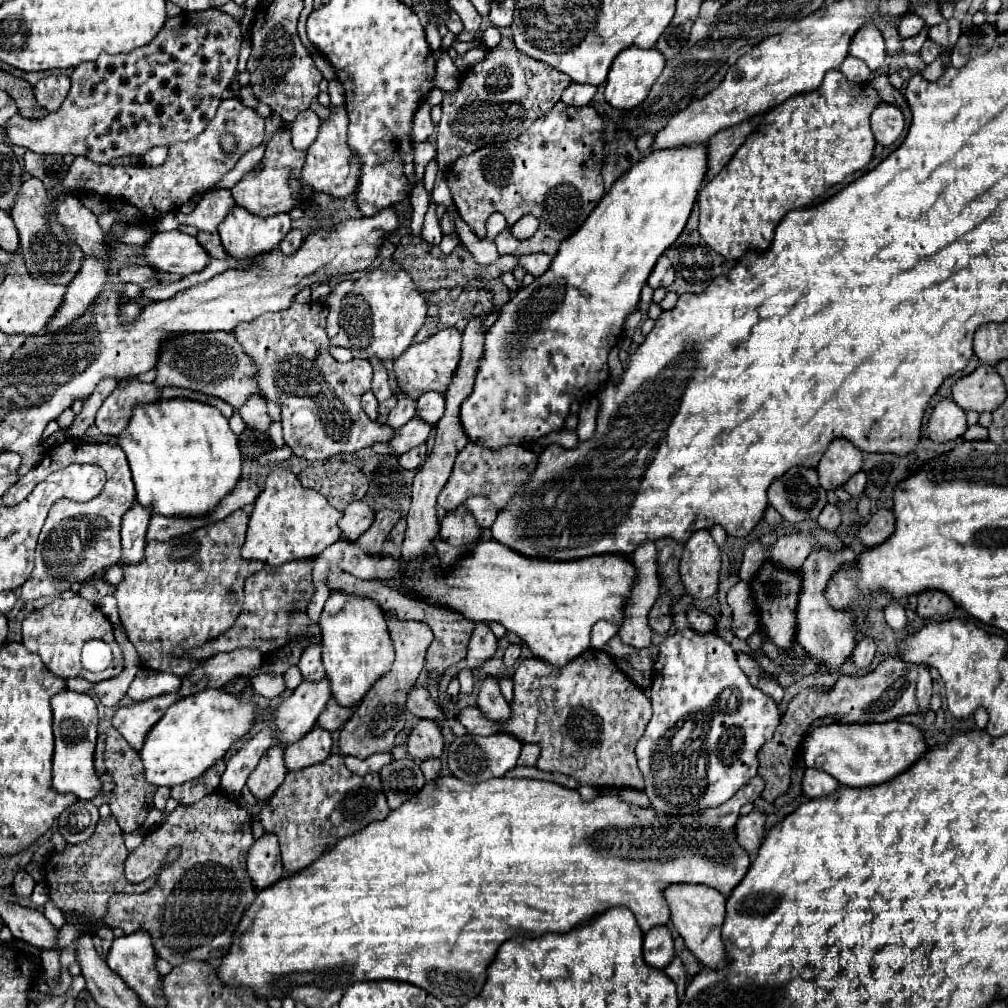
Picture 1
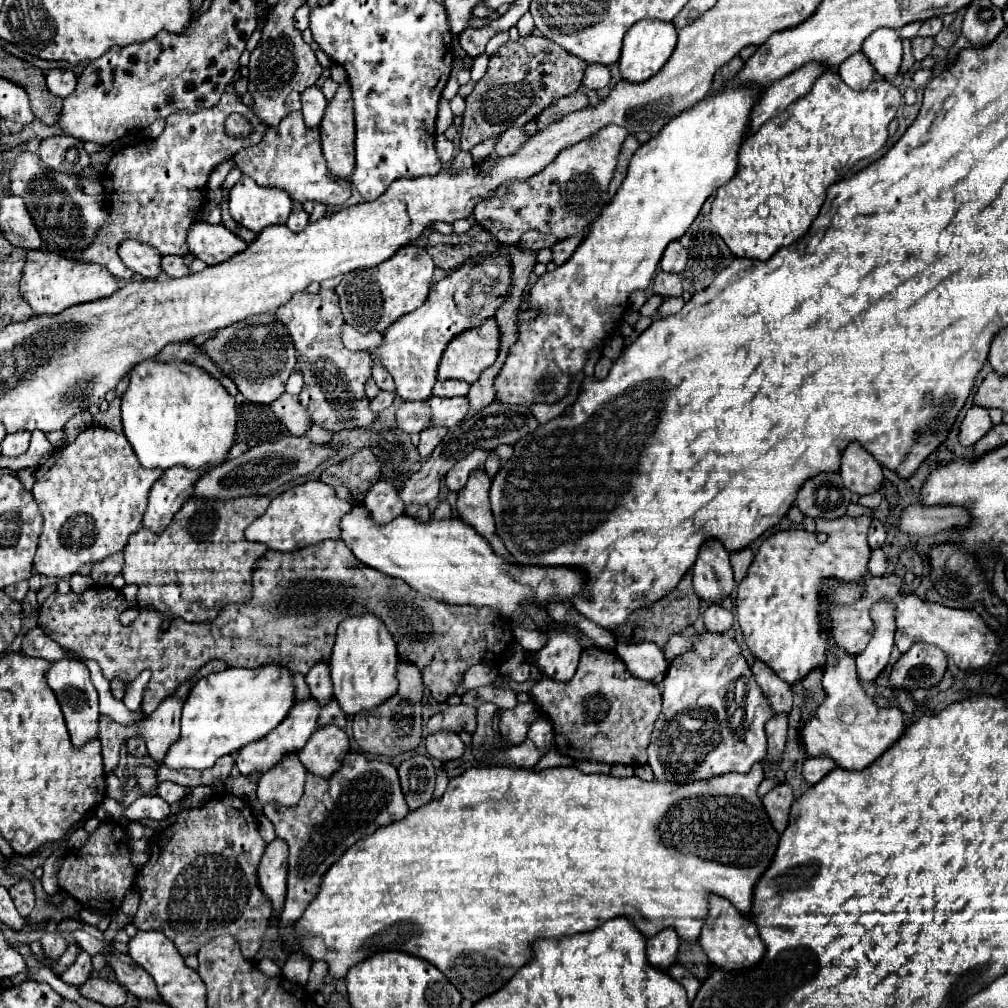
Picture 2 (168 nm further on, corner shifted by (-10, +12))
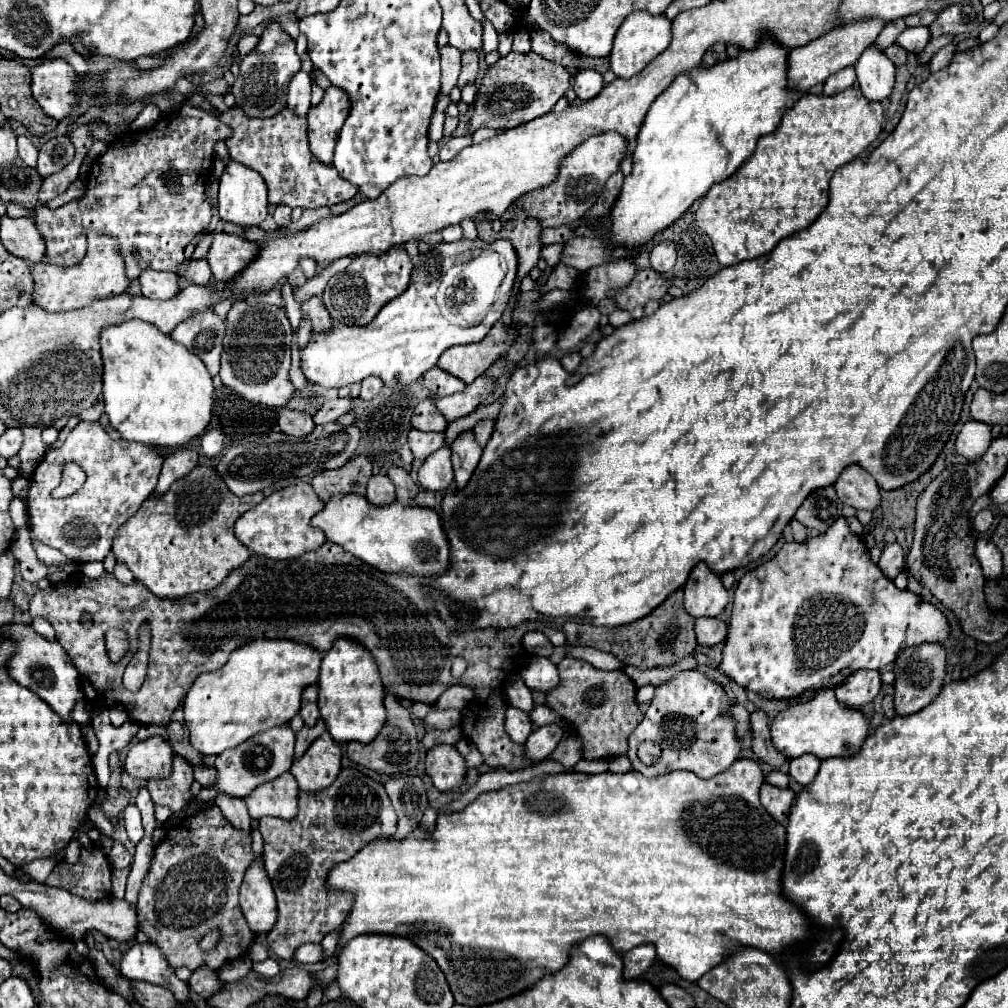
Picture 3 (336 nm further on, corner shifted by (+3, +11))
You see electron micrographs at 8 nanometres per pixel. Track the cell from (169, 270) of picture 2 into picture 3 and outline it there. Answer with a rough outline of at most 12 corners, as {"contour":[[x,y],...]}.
{"contour":[[191,260],[185,272],[195,284],[213,280],[211,266],[203,260]]}

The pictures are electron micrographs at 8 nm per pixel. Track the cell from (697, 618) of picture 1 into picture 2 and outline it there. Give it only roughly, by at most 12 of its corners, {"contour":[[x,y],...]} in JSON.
{"contour":[[718,603],[704,611],[710,633],[724,633],[732,627],[734,615]]}

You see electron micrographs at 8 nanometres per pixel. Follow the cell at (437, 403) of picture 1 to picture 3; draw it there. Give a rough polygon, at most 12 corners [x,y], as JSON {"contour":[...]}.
{"contour":[[433,366],[423,384],[435,396],[461,392],[465,384]]}

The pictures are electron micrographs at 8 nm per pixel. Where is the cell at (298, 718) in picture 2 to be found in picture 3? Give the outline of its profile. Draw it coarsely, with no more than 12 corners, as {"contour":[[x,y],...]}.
{"contour":[[279,726],[221,752],[217,778],[199,802],[217,794],[245,798],[289,772],[295,734]]}

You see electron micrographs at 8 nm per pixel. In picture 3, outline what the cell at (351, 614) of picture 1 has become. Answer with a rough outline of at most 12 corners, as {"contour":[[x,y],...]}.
{"contour":[[339,638],[323,656],[319,710],[337,744],[387,722],[371,652]]}

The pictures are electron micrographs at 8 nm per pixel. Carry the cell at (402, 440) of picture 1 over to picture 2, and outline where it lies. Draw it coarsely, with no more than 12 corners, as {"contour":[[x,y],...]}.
{"contour":[[430,397],[430,427],[452,427],[468,413],[464,397]]}

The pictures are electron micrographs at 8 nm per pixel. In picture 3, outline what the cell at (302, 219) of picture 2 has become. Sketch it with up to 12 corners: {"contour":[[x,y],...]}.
{"contour":[[277,206],[273,218],[279,228],[291,222],[291,208]]}

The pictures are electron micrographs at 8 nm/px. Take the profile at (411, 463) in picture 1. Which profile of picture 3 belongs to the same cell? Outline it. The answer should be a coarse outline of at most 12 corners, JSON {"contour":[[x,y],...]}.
{"contour":[[413,428],[409,446],[417,460],[445,446],[445,434]]}

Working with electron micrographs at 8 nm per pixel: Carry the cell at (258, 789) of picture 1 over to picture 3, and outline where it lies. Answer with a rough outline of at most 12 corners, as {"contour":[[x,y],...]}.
{"contour":[[293,774],[265,782],[245,798],[249,816],[293,820],[299,786]]}

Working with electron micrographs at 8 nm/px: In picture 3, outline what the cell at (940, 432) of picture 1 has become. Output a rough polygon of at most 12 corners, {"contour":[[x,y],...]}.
{"contour":[[969,420],[955,448],[967,460],[979,460],[993,436],[987,424]]}

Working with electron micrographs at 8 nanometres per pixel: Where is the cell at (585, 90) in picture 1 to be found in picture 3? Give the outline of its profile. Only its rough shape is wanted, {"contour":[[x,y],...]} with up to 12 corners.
{"contour":[[587,68],[575,74],[575,94],[587,102],[603,90],[603,76]]}

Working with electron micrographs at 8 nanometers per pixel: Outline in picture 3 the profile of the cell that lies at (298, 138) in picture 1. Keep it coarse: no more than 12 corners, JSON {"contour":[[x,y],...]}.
{"contour":[[299,70],[287,90],[287,108],[305,116],[311,76]]}

